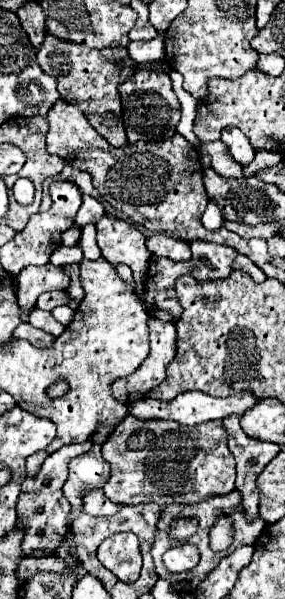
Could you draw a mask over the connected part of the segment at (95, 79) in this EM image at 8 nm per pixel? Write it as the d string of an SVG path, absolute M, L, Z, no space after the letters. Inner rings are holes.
M48 34L42 42L42 46L38 48L38 64L42 66L42 70L46 74L58 78L60 98L70 104L76 104L84 112L88 122L98 130L98 134L104 136L110 142L110 146L114 146L114 148L124 146L128 142L126 132L124 132L124 122L122 122L122 100L120 100L118 86L122 82L126 82L128 78L132 78L136 70L170 72L170 64L164 60L144 62L144 64L134 62L130 58L126 46L90 50L86 46L78 46L74 42L60 40L52 34Z

